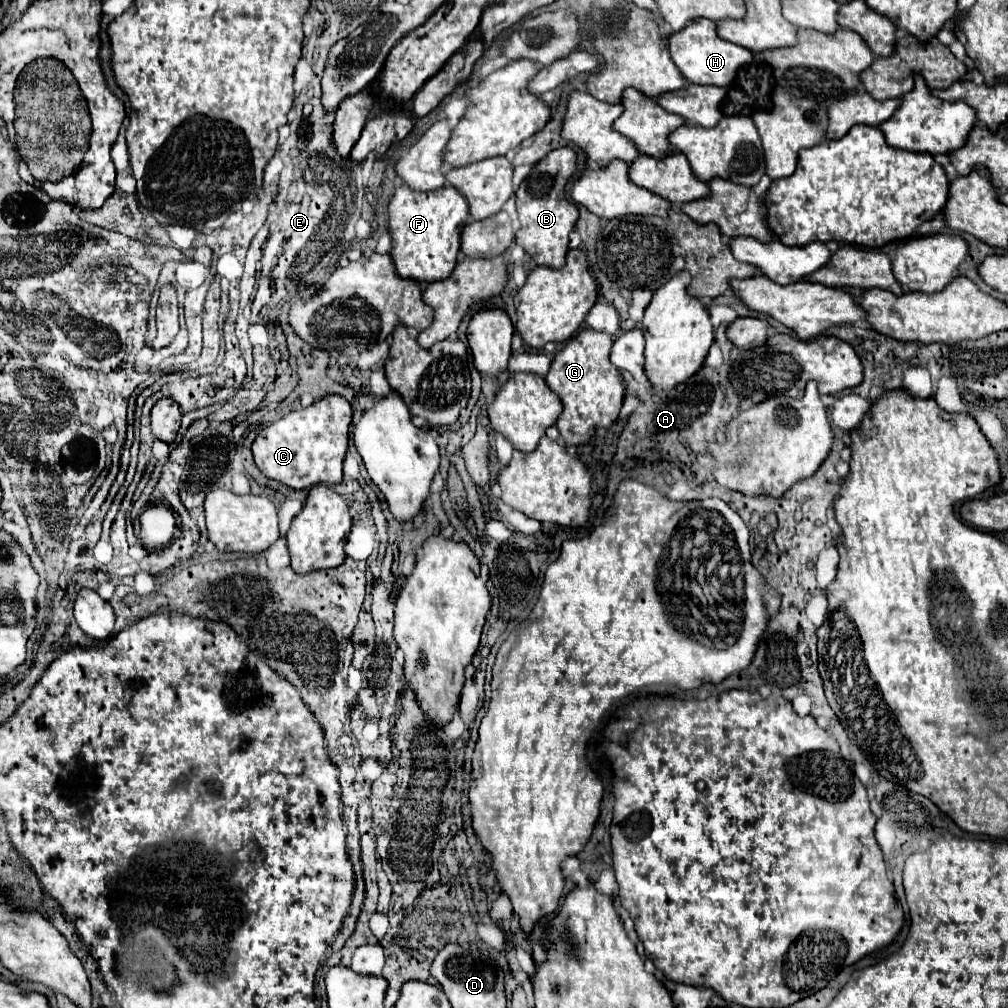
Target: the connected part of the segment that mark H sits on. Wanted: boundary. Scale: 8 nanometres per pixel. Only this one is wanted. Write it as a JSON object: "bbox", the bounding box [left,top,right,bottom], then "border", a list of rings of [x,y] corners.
{"bbox":[670,21,754,87],"border":[[[692,21],[686,25],[686,29],[670,35],[670,55],[680,69],[680,73],[690,81],[698,85],[720,85],[726,87],[734,81],[738,69],[750,65],[754,61],[754,55],[738,47],[730,41],[724,41],[718,37],[718,27],[714,21]]]}

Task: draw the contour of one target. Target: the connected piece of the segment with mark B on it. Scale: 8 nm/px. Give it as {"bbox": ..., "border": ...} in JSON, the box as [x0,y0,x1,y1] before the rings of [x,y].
{"bbox":[516,147,578,269],"border":[[[560,147],[548,153],[540,163],[536,163],[530,175],[520,183],[516,191],[516,207],[520,217],[520,229],[516,231],[516,241],[524,247],[528,255],[538,265],[560,269],[568,253],[568,233],[578,221],[578,207],[566,199],[566,185],[576,169],[576,151],[570,147]]]}

